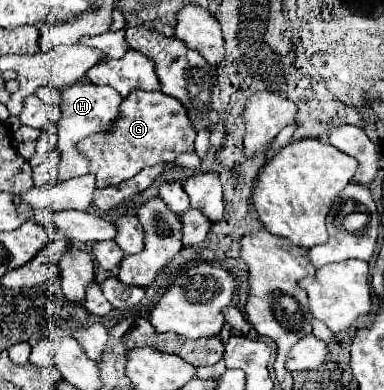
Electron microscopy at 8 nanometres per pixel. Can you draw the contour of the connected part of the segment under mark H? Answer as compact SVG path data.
M78 83L78 85L70 85L66 89L60 91L60 99L62 99L62 117L58 121L58 151L62 155L62 163L60 163L60 181L64 179L72 179L76 175L86 175L88 169L88 161L78 153L76 143L82 137L88 137L90 133L98 133L98 131L106 131L114 125L114 121L118 119L118 109L122 103L122 95L118 95L114 89L110 87L100 87L94 83Z

